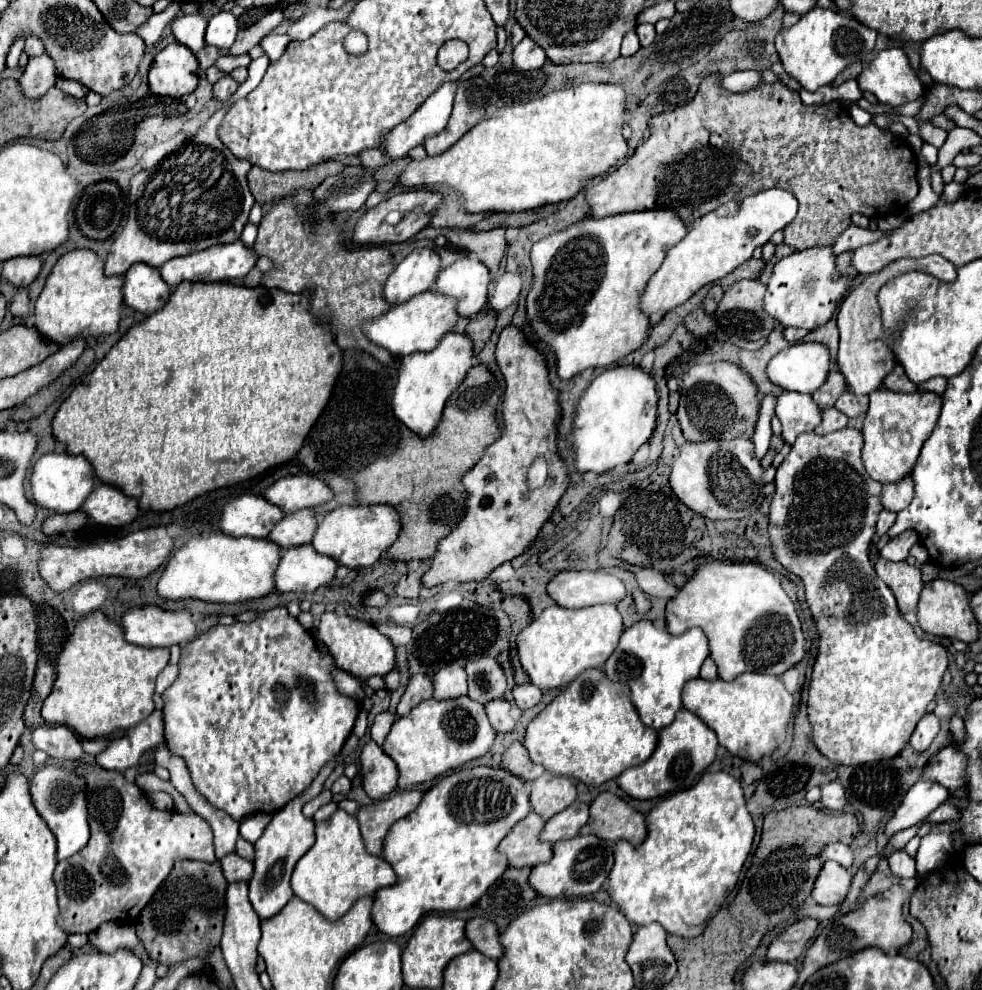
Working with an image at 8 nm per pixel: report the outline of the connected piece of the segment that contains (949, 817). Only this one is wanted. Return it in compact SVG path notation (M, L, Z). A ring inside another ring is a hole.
M941 804L939 808L935 808L935 812L931 812L927 816L925 822L931 822L931 824L937 824L937 822L957 822L959 818L959 808L953 806L953 804Z

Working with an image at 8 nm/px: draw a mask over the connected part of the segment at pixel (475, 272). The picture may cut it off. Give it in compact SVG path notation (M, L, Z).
M465 256L439 272L433 290L457 298L461 316L473 316L487 304L489 282L489 268L479 258Z

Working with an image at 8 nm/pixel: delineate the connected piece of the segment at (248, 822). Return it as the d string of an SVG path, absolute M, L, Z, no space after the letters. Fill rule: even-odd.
M257 814L257 816L245 818L245 820L241 822L241 836L243 836L245 840L249 840L249 842L255 842L255 840L263 834L263 830L265 830L267 824L271 822L271 818L273 818L273 814L269 814L269 816Z

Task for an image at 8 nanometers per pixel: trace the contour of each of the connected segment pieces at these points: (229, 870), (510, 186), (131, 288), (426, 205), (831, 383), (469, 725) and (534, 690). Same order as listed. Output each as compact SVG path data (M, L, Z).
M231 852L229 856L221 858L221 868L227 878L227 882L239 882L249 880L253 876L253 862L241 858L237 852Z
M579 84L579 86L571 86L565 90L553 90L543 98L537 98L533 102L527 104L515 104L515 106L505 106L501 110L495 112L495 116L481 120L473 130L469 130L457 144L453 144L453 148L449 148L449 152L443 152L441 156L425 156L423 160L411 160L411 164L405 168L405 172L401 174L399 182L405 184L407 188L417 188L417 186L437 186L437 184L449 184L451 188L455 188L463 198L465 198L465 210L467 212L521 212L521 210L533 210L545 204L559 204L559 202L567 202L571 200L589 180L593 180L595 176L603 176L609 172L611 166L615 166L621 158L627 156L627 140L623 138L623 126L625 126L625 90L621 84Z
M133 264L127 274L125 274L125 286L123 286L123 296L125 296L125 304L139 310L139 312L157 312L161 306L165 306L165 302L169 300L171 288L161 280L161 274L157 272L157 268L149 268L149 264Z
M411 190L395 194L387 200L383 200L379 206L369 210L355 226L353 242L357 244L393 244L393 242L405 242L413 238L417 232L421 232L431 218L435 216L437 208L443 202L443 194L429 192L429 190Z
M831 372L829 374L829 378L827 378L827 382L819 388L819 390L815 390L811 396L813 396L813 400L817 402L817 406L821 408L821 410L825 410L825 408L831 408L833 404L835 404L835 400L845 392L847 388L845 388L845 378L841 376L841 372Z
M469 696L453 700L423 700L407 716L397 718L391 732L383 742L383 750L395 760L399 768L397 788L405 790L409 786L433 780L447 770L459 768L469 760L481 758L495 740L495 730L489 724L485 706L469 700Z
M517 684L513 688L513 698L521 710L527 710L527 708L533 708L535 704L539 704L541 690L535 684Z

